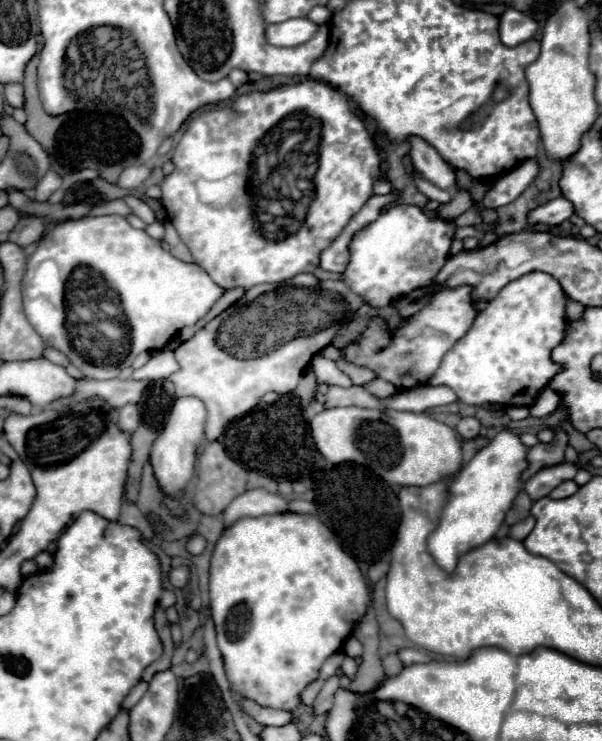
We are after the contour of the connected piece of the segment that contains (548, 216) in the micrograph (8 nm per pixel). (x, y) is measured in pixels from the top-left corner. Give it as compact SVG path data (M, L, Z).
M558 197L558 199L552 199L532 211L528 211L526 221L530 227L534 227L538 223L554 227L554 225L560 225L562 221L566 221L570 215L572 215L572 203L566 201L564 197Z

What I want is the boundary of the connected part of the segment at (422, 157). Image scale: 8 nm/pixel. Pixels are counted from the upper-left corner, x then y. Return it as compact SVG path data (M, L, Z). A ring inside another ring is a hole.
M408 137L410 141L410 157L416 167L416 171L422 173L428 181L438 185L440 189L452 189L456 185L454 169L440 157L440 153L428 145L422 137Z

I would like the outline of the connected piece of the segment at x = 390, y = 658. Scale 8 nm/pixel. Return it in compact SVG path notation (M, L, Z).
M396 653L386 655L386 657L382 659L382 665L384 665L384 671L386 671L388 675L396 675L396 673L400 673L400 669L404 667L404 665L402 665L402 661L398 659L398 655L396 655Z

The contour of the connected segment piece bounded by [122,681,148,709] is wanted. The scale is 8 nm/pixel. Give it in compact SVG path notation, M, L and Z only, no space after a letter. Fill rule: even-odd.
M140 681L140 683L128 693L128 697L124 699L122 707L124 707L124 709L132 709L132 707L140 701L140 697L146 693L146 689L148 689L148 683L142 683L142 681Z

